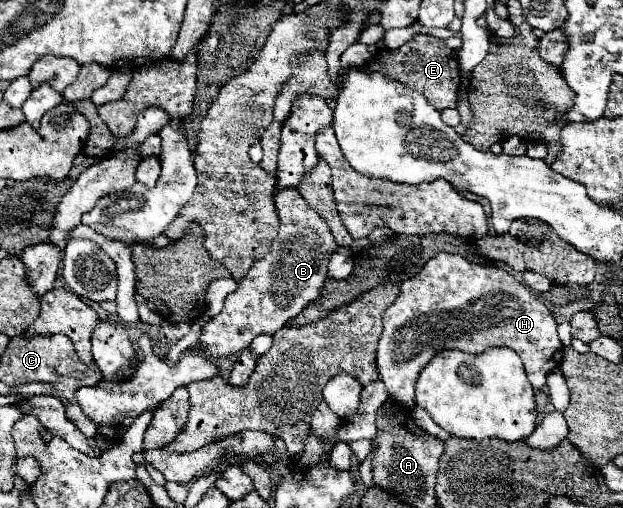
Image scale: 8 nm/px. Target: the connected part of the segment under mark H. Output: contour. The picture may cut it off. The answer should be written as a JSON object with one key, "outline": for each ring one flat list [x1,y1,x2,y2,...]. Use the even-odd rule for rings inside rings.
{"outline":[[437,254,431,258,417,276,401,284,401,294,383,314,383,332,377,348,377,368,381,380,389,392,389,398,401,406,411,408,415,394,415,380,423,366,441,350,461,350,467,354,483,354,485,350,507,346,515,350,527,370,529,382,535,390,545,386,545,378,561,362,557,320,549,306,533,294,525,284,515,280,509,272,499,266,481,266,467,262,463,256]]}

